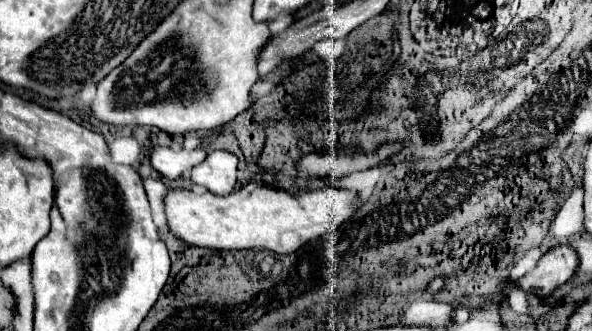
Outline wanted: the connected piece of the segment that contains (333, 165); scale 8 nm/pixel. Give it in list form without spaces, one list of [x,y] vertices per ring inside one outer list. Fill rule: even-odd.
[[[395,140],[395,142],[385,142],[381,144],[377,150],[369,152],[369,154],[305,154],[299,158],[297,162],[297,172],[299,178],[317,178],[317,180],[331,180],[331,182],[339,182],[341,178],[353,174],[353,172],[361,172],[361,170],[369,170],[375,168],[379,164],[383,164],[385,160],[389,160],[391,156],[395,156],[397,152],[401,152],[403,142]]]

